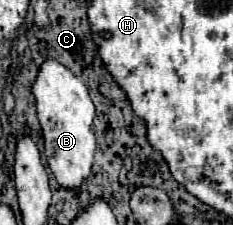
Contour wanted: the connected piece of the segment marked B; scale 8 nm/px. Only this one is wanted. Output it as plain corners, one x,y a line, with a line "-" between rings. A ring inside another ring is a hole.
46,60
40,66
40,74
34,82
32,92
38,106
48,166
62,188
78,190
92,172
96,152
96,136
92,132
92,120
96,118
96,110
94,102
90,100
88,88
66,66
56,60

